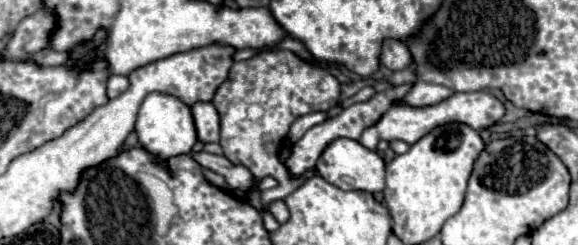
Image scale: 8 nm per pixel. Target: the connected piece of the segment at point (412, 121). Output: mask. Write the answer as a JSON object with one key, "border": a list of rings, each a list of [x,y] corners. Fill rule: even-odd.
{"border":[[[468,92],[468,94],[452,94],[450,98],[434,104],[434,106],[422,106],[422,108],[414,108],[414,106],[392,106],[378,124],[366,128],[366,132],[362,132],[360,136],[360,144],[366,146],[368,150],[376,150],[378,140],[404,140],[408,144],[414,144],[416,140],[420,140],[422,136],[426,136],[430,130],[434,130],[436,126],[444,126],[448,122],[460,122],[466,124],[474,130],[482,130],[488,128],[492,124],[496,124],[500,118],[504,116],[504,106],[498,98],[494,98],[492,94],[486,92]]]}

